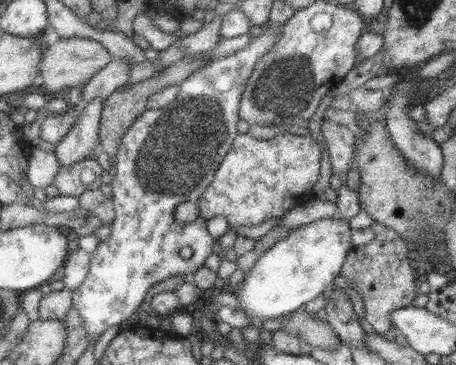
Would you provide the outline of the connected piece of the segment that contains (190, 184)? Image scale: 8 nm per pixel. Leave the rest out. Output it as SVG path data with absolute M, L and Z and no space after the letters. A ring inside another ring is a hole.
M269 24L269 29L264 34L260 36L253 37L251 42L246 46L246 49L242 51L237 51L232 55L228 55L224 58L218 58L216 60L210 61L210 64L198 70L192 72L190 75L186 76L186 79L183 79L179 83L179 92L177 96L165 107L161 109L147 109L142 112L135 120L133 120L132 125L122 134L120 138L120 143L118 144L115 157L113 161L115 162L115 174L113 177L107 178L110 185L111 191L111 202L114 210L114 217L112 223L110 224L111 232L103 241L99 241L96 248L89 255L89 269L88 274L84 277L84 281L71 291L71 303L72 308L78 311L80 317L82 317L82 323L84 323L84 333L85 338L88 339L88 345L91 345L91 341L94 340L96 343L98 337L105 330L115 330L119 328L119 325L122 321L128 320L130 316L138 310L138 307L141 305L142 301L147 297L148 290L157 283L168 279L172 276L184 276L186 280L192 277L192 274L198 270L198 268L203 267L204 261L206 258L212 254L212 244L214 239L208 234L206 230L206 219L200 215L194 220L188 223L188 225L180 225L179 223L174 223L173 211L174 207L182 201L195 202L201 196L201 193L206 189L209 183L212 181L213 175L215 174L218 164L222 161L224 155L228 153L228 150L231 148L233 139L237 136L238 131L236 130L236 122L238 121L238 110L239 110L239 101L244 91L244 84L249 78L253 67L260 59L260 55L272 47L273 41L279 32L279 25L271 26ZM182 247L190 247L192 255L189 259L182 259L180 257L180 249Z

